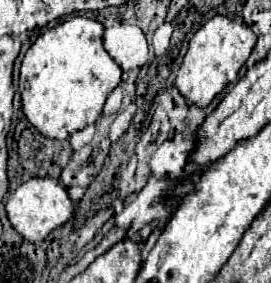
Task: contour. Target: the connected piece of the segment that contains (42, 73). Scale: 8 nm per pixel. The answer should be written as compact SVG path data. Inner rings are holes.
M72 16L46 30L26 52L18 90L30 124L48 138L66 140L102 114L108 94L120 84L122 68L102 46L104 26L98 20Z

